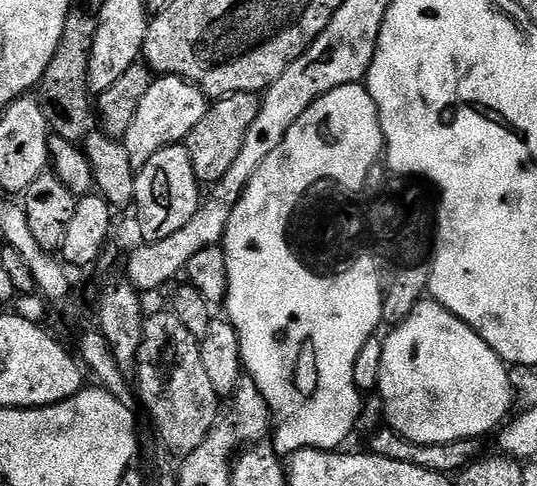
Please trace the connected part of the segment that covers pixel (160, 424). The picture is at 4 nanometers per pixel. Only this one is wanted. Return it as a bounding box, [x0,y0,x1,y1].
[135,312,221,456]

